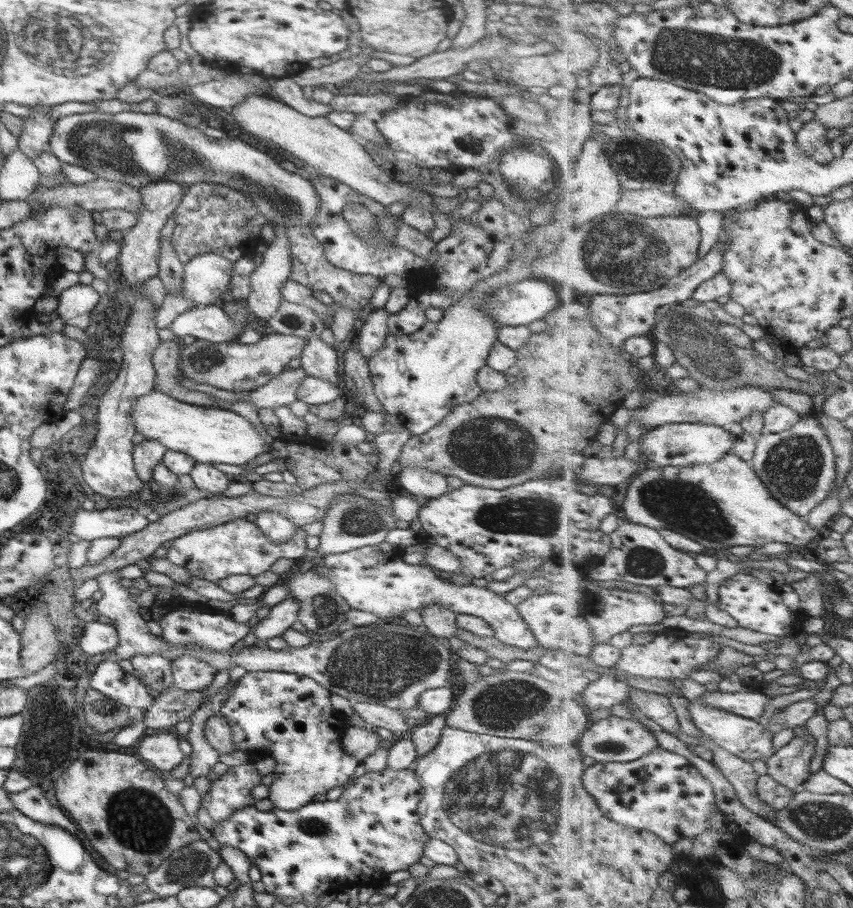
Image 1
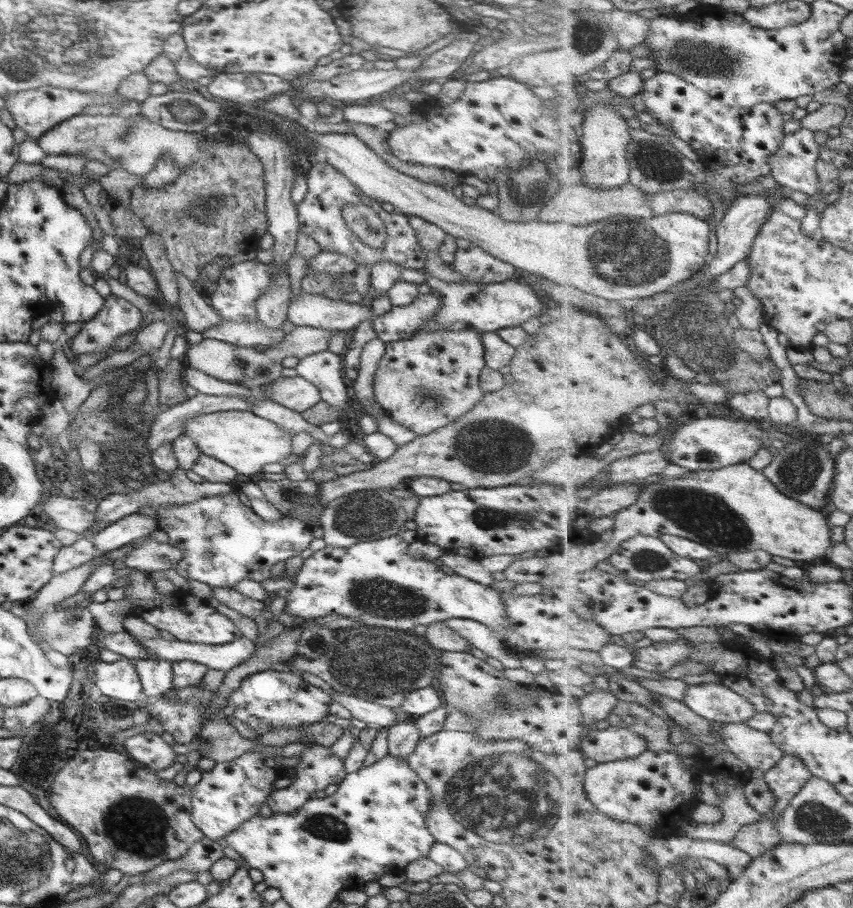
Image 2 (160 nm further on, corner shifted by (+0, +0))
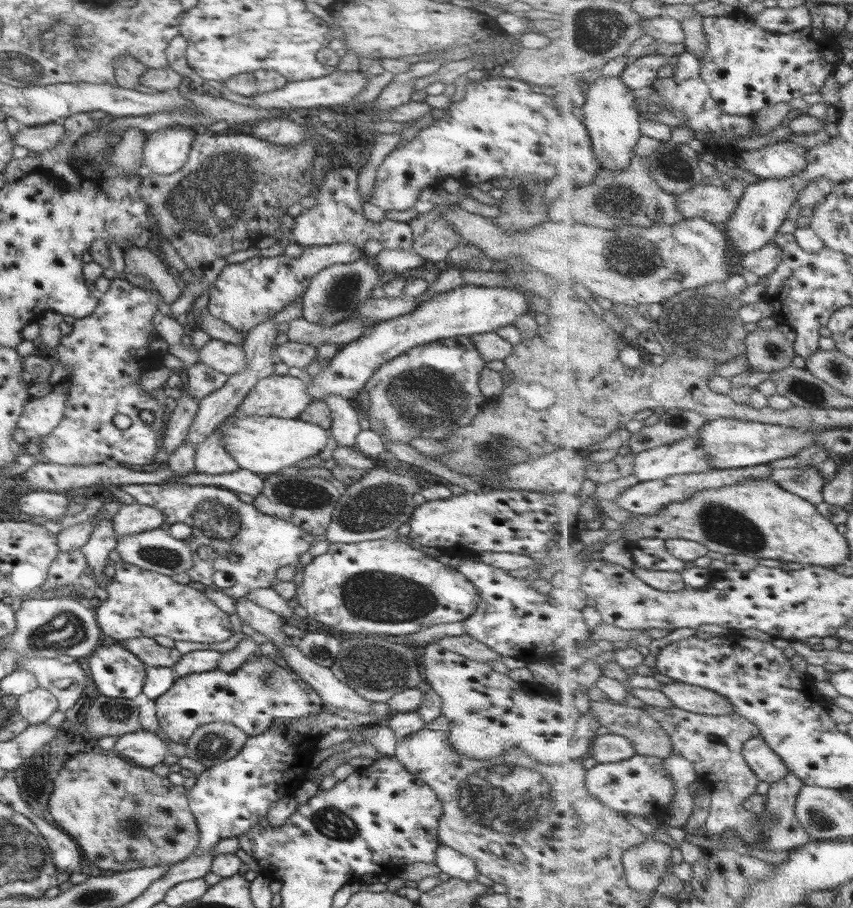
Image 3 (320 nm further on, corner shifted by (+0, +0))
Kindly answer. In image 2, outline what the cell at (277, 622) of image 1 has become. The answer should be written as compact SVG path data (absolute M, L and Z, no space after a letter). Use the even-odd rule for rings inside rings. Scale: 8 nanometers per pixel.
M397 534L372 542L357 542L345 549L325 546L318 552L312 552L302 560L302 566L295 575L294 585L282 594L285 600L284 609L292 617L301 616L306 620L338 614L345 618L355 618L365 626L407 632L411 632L414 626L427 626L448 618L474 620L497 634L506 631L508 622L497 591L458 574L445 574L431 561L414 559L409 556L407 546L407 542Z

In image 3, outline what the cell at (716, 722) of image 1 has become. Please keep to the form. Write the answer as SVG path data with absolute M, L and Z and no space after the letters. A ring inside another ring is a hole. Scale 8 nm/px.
M753 736L743 746L745 762L757 777L768 784L779 783L788 774L788 767L783 759L761 736Z

